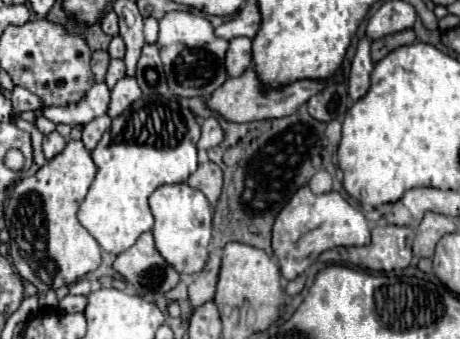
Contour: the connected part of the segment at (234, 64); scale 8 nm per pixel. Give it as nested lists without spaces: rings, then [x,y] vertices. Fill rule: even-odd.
[[[236,37],[226,51],[226,71],[230,77],[240,77],[252,65],[252,39]]]

